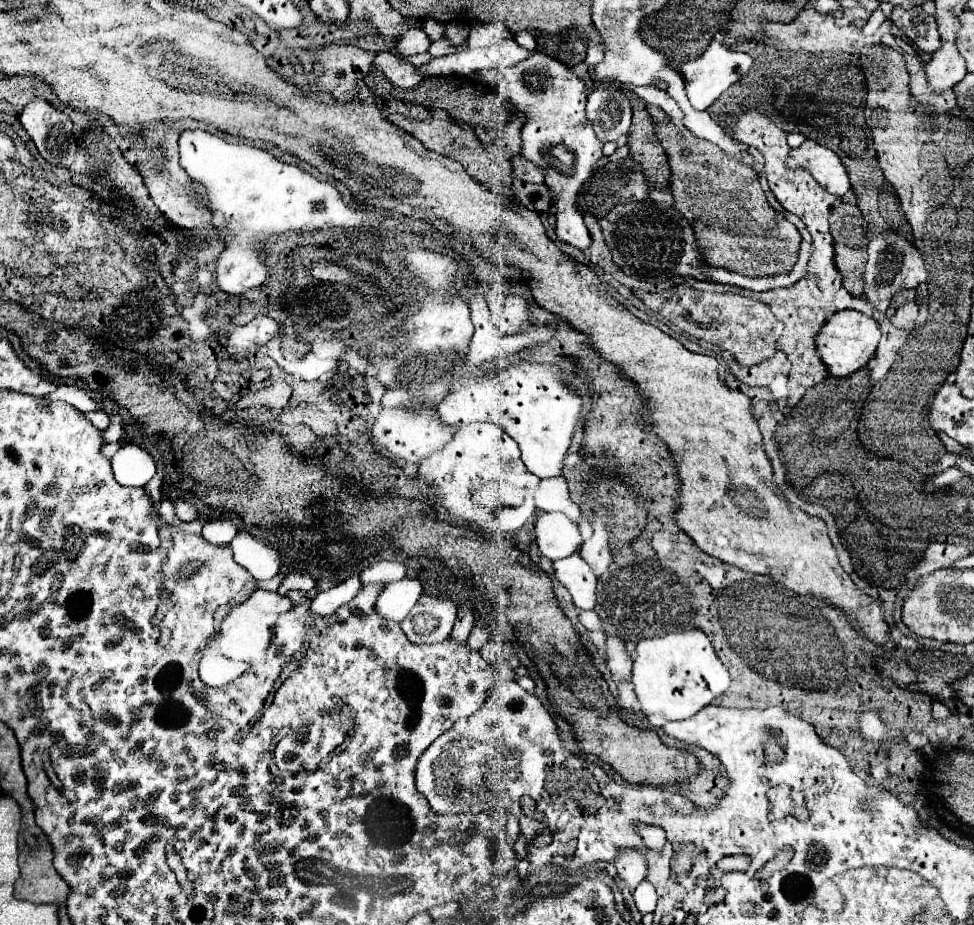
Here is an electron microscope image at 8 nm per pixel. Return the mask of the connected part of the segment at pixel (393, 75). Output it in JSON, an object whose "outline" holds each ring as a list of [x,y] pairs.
{"outline":[[[381,49],[381,51],[375,53],[373,63],[371,63],[371,69],[373,71],[378,69],[391,83],[403,89],[413,88],[419,85],[421,79],[423,79],[419,73],[415,73],[415,67],[413,65],[403,63],[401,59],[397,59],[387,49]]]}

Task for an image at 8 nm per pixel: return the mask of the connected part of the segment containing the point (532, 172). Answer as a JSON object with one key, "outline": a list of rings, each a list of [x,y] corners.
{"outline":[[[516,156],[511,159],[511,171],[515,179],[527,181],[527,183],[545,183],[543,171],[522,156]]]}

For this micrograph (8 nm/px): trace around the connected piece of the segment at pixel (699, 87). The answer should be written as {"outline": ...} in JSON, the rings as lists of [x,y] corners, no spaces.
{"outline":[[[717,35],[715,41],[709,45],[709,49],[693,59],[693,61],[687,61],[683,67],[681,67],[681,77],[685,81],[685,91],[687,91],[687,97],[691,101],[691,105],[699,111],[705,111],[711,103],[715,103],[719,99],[719,95],[731,87],[733,83],[737,83],[753,65],[753,59],[747,55],[747,53],[737,53],[737,51],[731,51],[725,43],[723,43],[723,35]]]}

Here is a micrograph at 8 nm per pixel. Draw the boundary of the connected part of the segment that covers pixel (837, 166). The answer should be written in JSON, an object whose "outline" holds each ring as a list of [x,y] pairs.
{"outline":[[[811,139],[803,141],[801,147],[789,151],[787,167],[809,171],[809,175],[813,175],[813,179],[833,195],[839,195],[843,199],[851,195],[851,183],[839,157],[831,149]]]}

